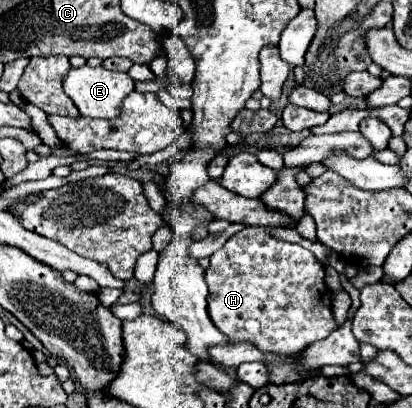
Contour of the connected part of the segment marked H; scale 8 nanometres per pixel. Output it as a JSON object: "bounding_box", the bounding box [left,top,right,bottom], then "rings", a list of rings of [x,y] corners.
{"bounding_box":[206,227,338,385],"rings":[[[246,227],[226,241],[222,249],[218,249],[210,257],[210,267],[206,269],[206,281],[210,287],[208,295],[208,315],[218,329],[228,335],[228,341],[250,341],[264,353],[274,353],[280,357],[278,363],[262,361],[268,367],[268,383],[284,385],[308,379],[314,369],[302,369],[296,363],[296,357],[310,347],[314,341],[328,337],[336,331],[338,323],[334,321],[330,291],[324,281],[324,265],[304,247],[276,239],[262,227]]]}

